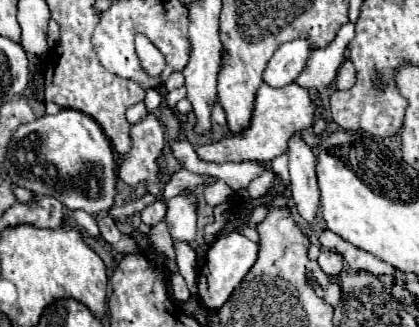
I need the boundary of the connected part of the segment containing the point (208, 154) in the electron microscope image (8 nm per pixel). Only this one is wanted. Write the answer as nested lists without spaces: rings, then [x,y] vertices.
[[[266,83],[260,85],[254,99],[254,111],[250,125],[240,133],[230,133],[214,143],[198,145],[196,155],[206,163],[226,163],[226,161],[272,161],[274,157],[286,151],[286,143],[294,131],[304,131],[314,121],[316,103],[310,103],[306,89],[290,83],[286,87],[270,87]]]

